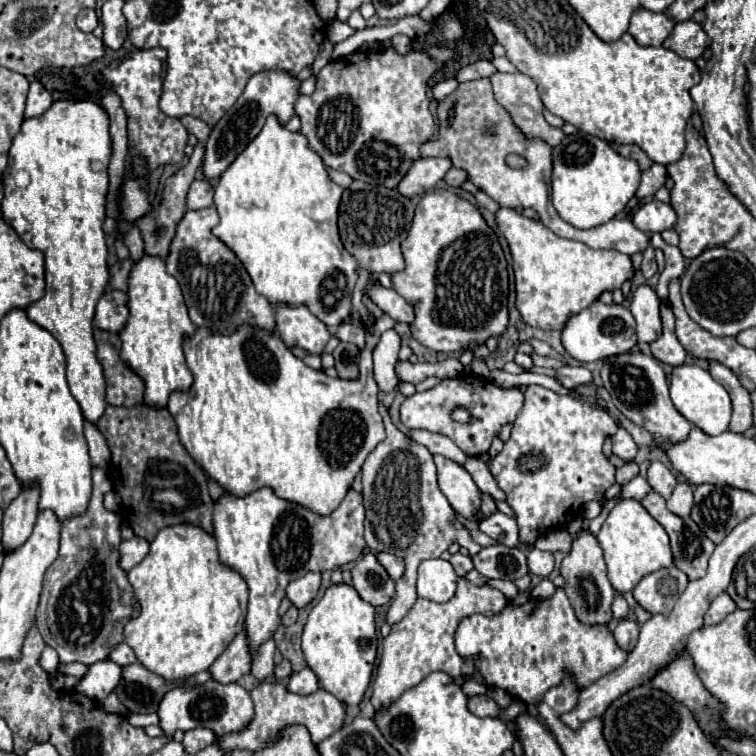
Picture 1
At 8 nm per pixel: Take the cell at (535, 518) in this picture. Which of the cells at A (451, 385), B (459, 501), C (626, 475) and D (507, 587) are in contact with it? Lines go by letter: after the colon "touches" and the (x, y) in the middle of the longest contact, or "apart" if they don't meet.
A: touches (520, 408)
B: apart
C: touches (614, 476)
D: apart

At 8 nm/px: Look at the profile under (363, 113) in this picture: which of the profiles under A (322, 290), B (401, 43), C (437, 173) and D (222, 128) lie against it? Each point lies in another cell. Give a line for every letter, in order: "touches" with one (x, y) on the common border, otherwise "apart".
A: touches (312, 149)
B: touches (398, 52)
C: touches (407, 170)
D: touches (293, 105)

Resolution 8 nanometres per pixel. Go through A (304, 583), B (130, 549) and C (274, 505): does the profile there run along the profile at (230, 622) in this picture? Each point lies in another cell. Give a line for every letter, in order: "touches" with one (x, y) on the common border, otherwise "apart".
A: apart
B: touches (142, 559)
C: touches (237, 573)

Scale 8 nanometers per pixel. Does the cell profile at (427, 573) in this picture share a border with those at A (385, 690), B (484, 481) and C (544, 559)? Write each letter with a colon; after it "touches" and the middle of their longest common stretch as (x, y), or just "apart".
A: touches (442, 602)
B: apart
C: apart

